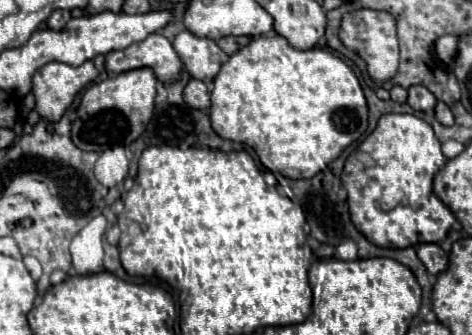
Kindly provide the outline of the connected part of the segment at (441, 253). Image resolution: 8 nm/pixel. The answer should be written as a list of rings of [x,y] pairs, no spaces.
[[[421,244],[417,248],[417,256],[431,274],[443,272],[443,268],[447,268],[447,264],[449,264],[449,256],[439,244]]]

